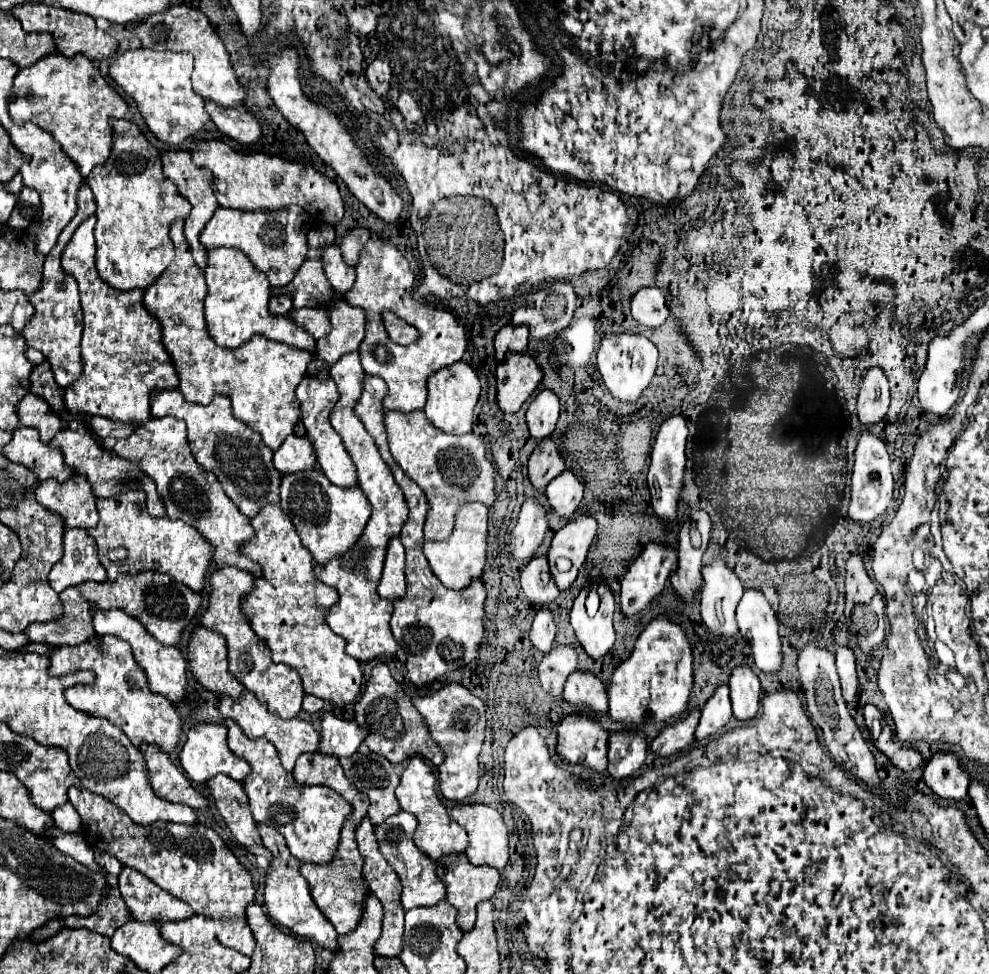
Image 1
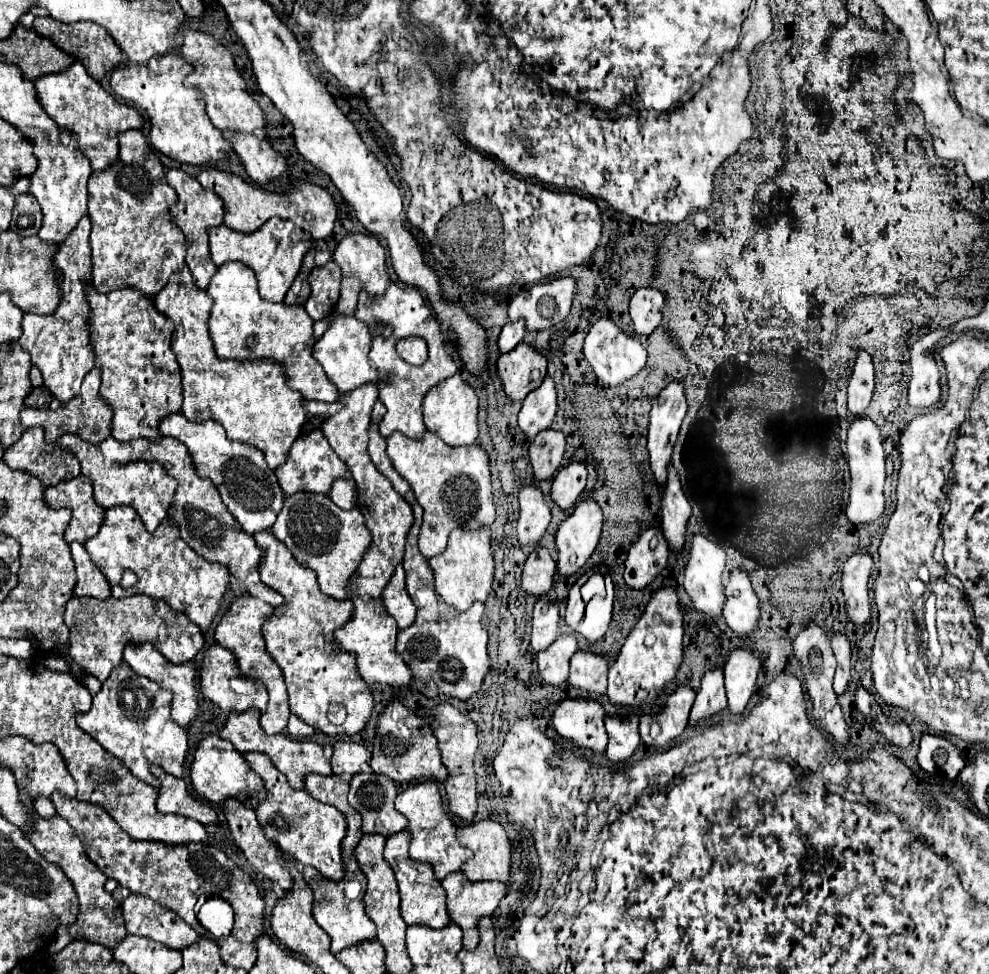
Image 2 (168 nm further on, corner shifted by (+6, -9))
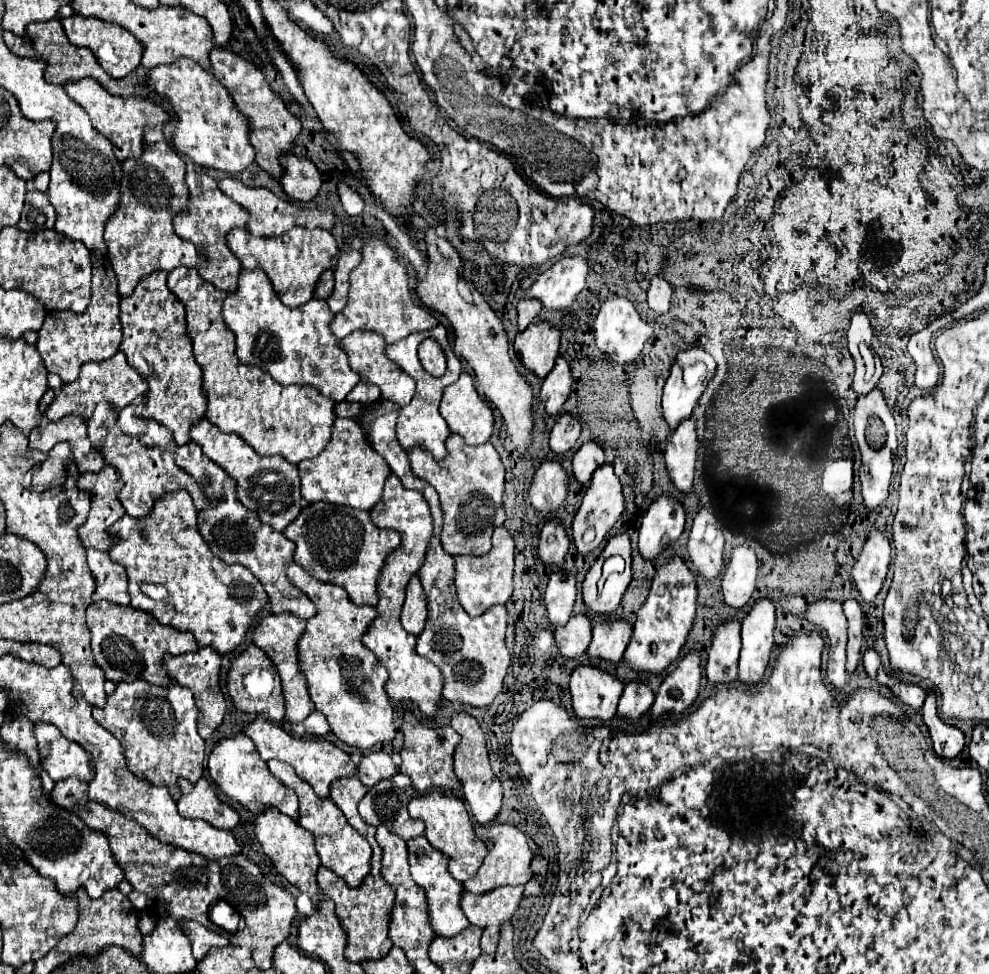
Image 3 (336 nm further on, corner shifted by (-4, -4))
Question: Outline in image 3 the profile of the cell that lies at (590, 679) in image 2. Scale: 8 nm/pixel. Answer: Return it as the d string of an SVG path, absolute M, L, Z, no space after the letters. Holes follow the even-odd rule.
M625 619L601 621L593 625L593 639L587 649L591 657L599 657L605 661L621 661L625 647L633 635L633 625Z

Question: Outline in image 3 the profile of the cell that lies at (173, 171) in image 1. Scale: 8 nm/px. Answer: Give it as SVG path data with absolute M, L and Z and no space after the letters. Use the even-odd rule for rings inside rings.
M189 173L187 185L189 185L189 209L175 217L175 231L183 239L189 239L191 243L195 243L195 247L199 249L201 263L197 263L197 273L221 291L235 291L237 277L241 273L241 261L233 255L225 237L227 237L227 231L235 227L245 229L249 221L249 213L231 197L227 197L219 189L215 179L211 179L205 173Z

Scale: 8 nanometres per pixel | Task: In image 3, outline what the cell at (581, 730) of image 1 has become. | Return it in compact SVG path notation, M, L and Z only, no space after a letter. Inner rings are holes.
M577 665L571 673L571 697L573 711L581 719L599 719L607 723L617 713L617 703L623 693L623 681L617 675L609 675L607 671L593 665Z

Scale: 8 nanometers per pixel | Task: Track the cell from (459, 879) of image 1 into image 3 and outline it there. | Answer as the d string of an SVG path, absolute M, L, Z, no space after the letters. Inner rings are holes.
M499 887L487 895L471 895L463 893L461 907L465 917L483 929L481 949L483 953L493 955L499 941L501 923L509 921L523 897L523 887Z

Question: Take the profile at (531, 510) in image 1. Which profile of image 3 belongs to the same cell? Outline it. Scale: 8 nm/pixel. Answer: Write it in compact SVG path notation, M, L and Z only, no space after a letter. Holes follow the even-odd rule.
M545 461L537 469L531 489L529 489L529 499L535 511L541 515L555 515L555 511L561 507L569 491L569 475L565 473L563 465L559 461Z

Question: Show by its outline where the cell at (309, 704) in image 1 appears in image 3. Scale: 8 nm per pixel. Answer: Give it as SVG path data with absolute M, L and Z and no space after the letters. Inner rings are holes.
M313 711L303 723L291 725L291 731L297 737L325 737L329 733L329 723L323 713Z

